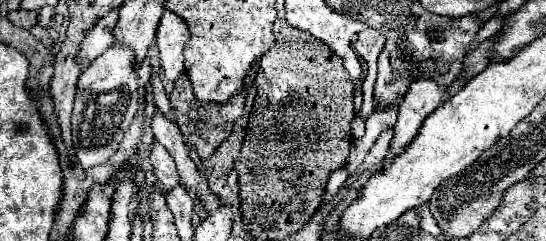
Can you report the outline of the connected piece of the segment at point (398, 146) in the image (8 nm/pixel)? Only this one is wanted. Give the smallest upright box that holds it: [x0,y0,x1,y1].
[390,80,450,152]

